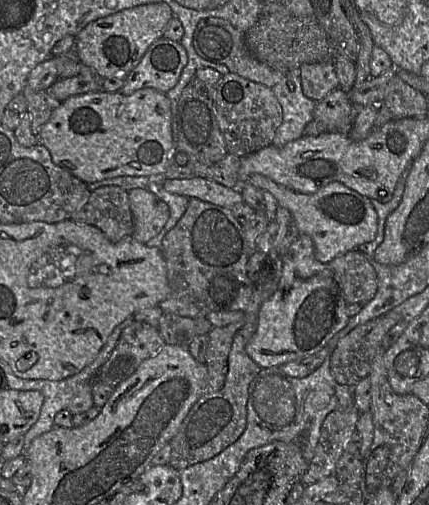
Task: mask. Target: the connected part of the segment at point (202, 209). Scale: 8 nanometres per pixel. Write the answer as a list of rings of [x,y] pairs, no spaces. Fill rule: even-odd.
[[[189,198],[187,210],[164,236],[161,251],[166,262],[169,283],[168,297],[159,303],[163,313],[183,317],[206,317],[214,311],[244,311],[257,284],[247,274],[247,243],[244,227],[235,219],[231,208],[221,207],[198,198]]]

